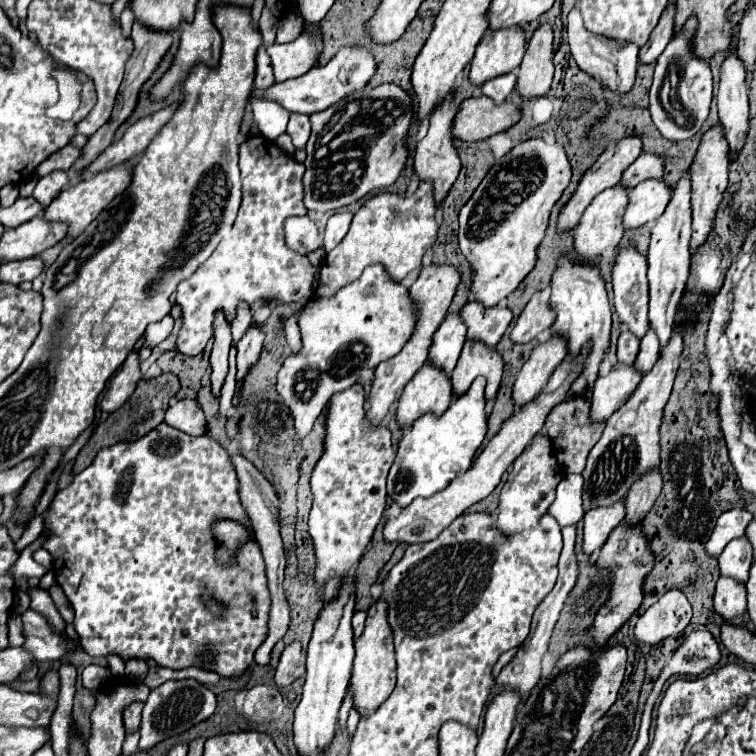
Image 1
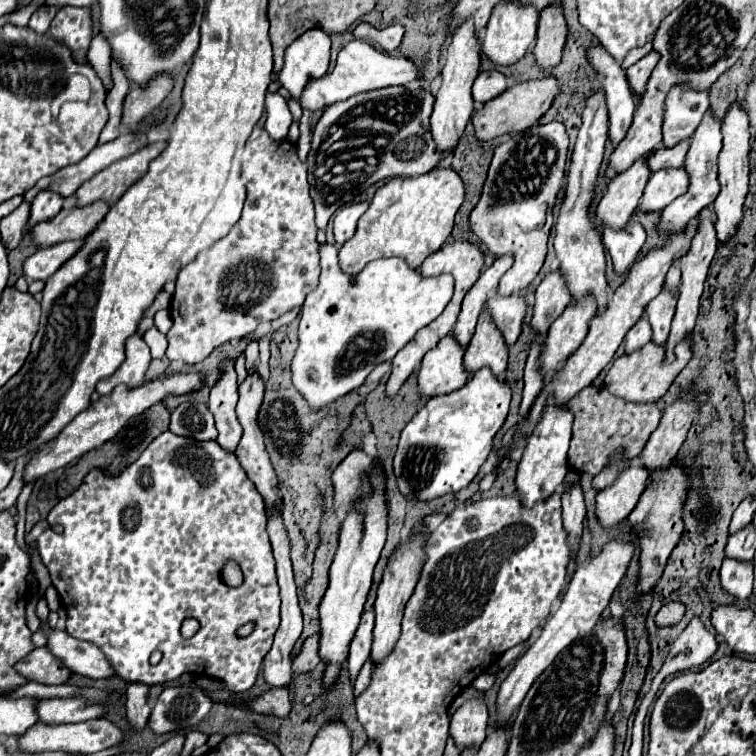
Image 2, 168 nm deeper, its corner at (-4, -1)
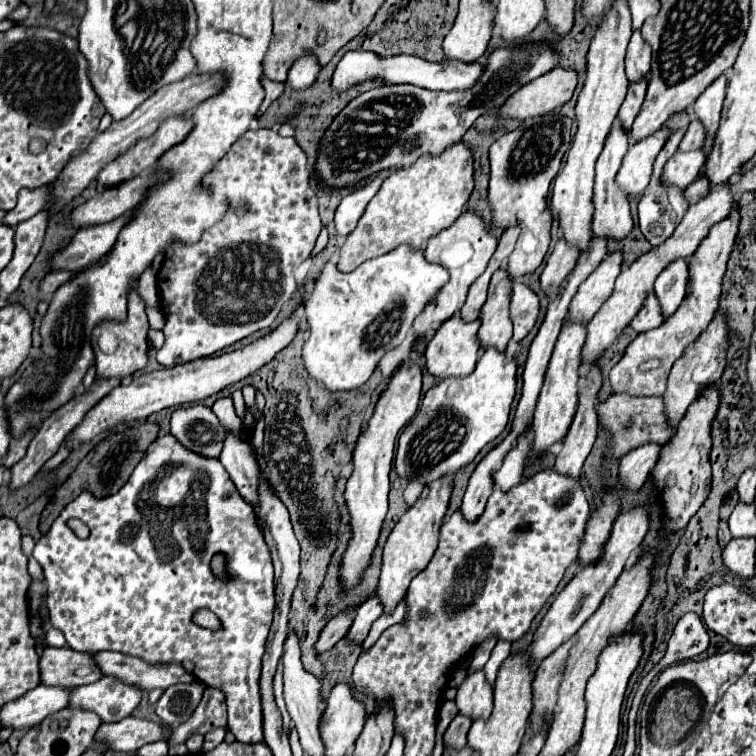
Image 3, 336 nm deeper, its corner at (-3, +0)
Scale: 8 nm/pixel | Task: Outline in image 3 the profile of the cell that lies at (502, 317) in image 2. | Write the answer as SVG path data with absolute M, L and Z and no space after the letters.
M523 282L513 284L511 296L511 320L513 320L513 340L521 342L529 330L535 326L539 316L539 296Z

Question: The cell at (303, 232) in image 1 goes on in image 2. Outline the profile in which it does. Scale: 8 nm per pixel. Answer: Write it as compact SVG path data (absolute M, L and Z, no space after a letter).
M320 243L320 285L306 297L300 313L298 351L292 359L292 383L312 411L358 389L370 371L408 345L448 305L454 291L450 275L422 277L404 259L376 259L358 275L346 275L336 261L336 245Z

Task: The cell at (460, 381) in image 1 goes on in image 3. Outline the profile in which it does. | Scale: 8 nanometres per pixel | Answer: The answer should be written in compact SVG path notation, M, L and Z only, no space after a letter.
M499 268L491 278L489 296L481 308L479 342L483 348L495 346L497 350L505 350L507 342L511 340L513 324L509 318L509 302L511 302L511 278L505 268Z

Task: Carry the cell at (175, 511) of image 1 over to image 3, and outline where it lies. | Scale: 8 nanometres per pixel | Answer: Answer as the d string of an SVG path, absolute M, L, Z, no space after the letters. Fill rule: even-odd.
M165 434L149 446L145 458L137 464L131 478L117 494L95 500L93 494L83 492L67 504L51 530L35 544L33 558L41 564L47 584L49 624L65 634L67 644L73 650L87 654L115 650L139 656L149 664L179 662L197 678L197 682L217 686L225 692L229 730L235 734L237 742L255 744L263 740L259 676L275 608L273 568L269 566L267 546L253 510L237 494L219 460L189 452L171 434ZM71 518L79 518L87 524L91 536L85 540L77 538L67 526L67 520ZM241 542L257 546L259 560L265 562L265 572L253 574L251 582L241 582L233 576L227 576L225 580L217 578L211 570L213 556L221 552L229 556ZM201 608L215 612L221 622L219 630L201 628L191 620Z

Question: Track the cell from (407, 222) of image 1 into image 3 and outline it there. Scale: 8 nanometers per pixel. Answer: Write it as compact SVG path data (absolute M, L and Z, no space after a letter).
M459 140L447 146L437 156L419 156L415 164L411 164L409 168L395 170L389 178L385 178L383 186L379 186L381 178L373 178L365 186L345 196L335 212L337 232L341 236L349 234L337 262L337 268L341 272L353 272L365 260L387 254L399 244L411 244L413 248L423 250L431 236L451 226L461 216L463 206L473 190L471 150L467 150L465 142Z

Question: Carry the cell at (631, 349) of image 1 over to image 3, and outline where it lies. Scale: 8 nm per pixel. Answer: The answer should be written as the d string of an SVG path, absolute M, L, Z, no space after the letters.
M651 290L643 302L643 308L639 308L639 314L631 320L631 328L641 334L651 328L657 328L663 320L665 320L663 310L659 310L659 300L655 298L655 292Z

